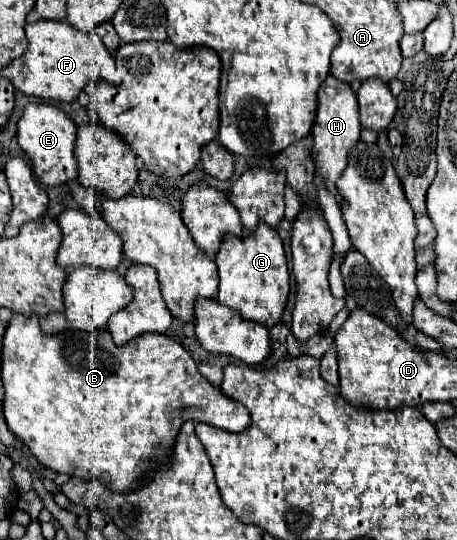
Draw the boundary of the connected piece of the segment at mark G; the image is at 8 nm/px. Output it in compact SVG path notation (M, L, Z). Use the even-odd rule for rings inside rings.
M262 223L260 235L248 235L248 237L226 235L214 259L220 275L220 287L216 299L222 305L238 311L244 319L258 321L266 327L276 325L278 319L282 317L290 293L290 275L286 267L284 245L278 231Z

